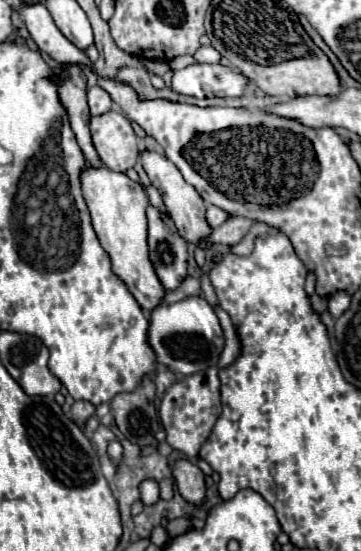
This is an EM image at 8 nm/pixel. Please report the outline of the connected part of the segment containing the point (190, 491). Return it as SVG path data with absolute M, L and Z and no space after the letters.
M178 459L170 463L172 467L172 477L176 481L176 487L180 491L180 495L188 501L188 503L202 503L204 495L206 495L206 485L204 485L204 473L190 463L188 459Z

